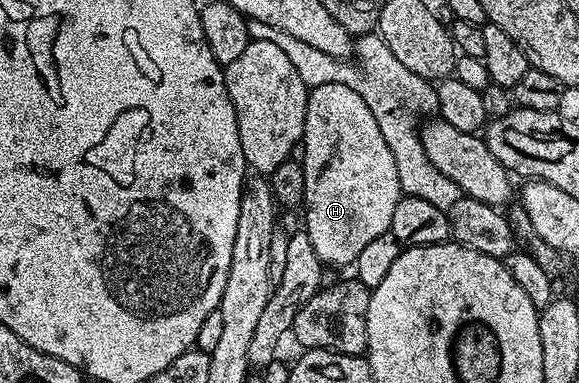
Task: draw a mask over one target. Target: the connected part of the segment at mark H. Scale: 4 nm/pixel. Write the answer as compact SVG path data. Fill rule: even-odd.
M330 83L308 90L301 162L305 173L305 197L301 211L307 214L305 230L309 241L313 243L313 253L317 253L317 257L328 268L350 268L365 245L381 237L381 233L390 231L393 209L397 209L397 201L403 190L397 177L393 153L389 153L389 145L377 126L377 117L369 113L369 105L365 105L365 101L361 101L361 97L357 97L349 85Z

